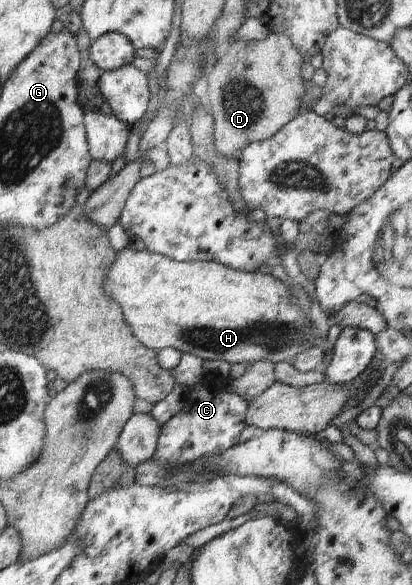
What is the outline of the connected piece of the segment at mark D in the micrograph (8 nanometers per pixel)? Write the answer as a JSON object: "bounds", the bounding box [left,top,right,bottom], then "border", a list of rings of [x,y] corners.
{"bounds":[205,32,305,161],"border":[[[270,32],[258,41],[231,41],[224,56],[217,58],[205,73],[208,92],[205,100],[214,118],[214,145],[220,155],[233,157],[238,161],[242,150],[251,143],[261,142],[278,133],[299,112],[305,100],[304,80],[300,68],[302,54],[283,35]]]}

